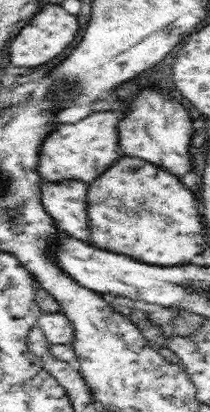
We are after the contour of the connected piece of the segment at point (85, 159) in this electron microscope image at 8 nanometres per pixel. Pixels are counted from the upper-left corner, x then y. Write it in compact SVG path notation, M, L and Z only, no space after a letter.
M114 111L91 113L79 122L56 124L45 139L39 155L39 173L47 181L65 181L79 179L85 183L93 183L105 169L109 169L119 157L119 133L117 125L124 114Z

